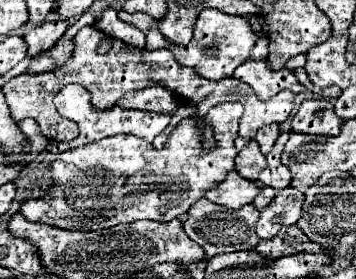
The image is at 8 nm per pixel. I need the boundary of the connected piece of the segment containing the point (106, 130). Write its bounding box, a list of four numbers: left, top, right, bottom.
[46,85,170,155]

